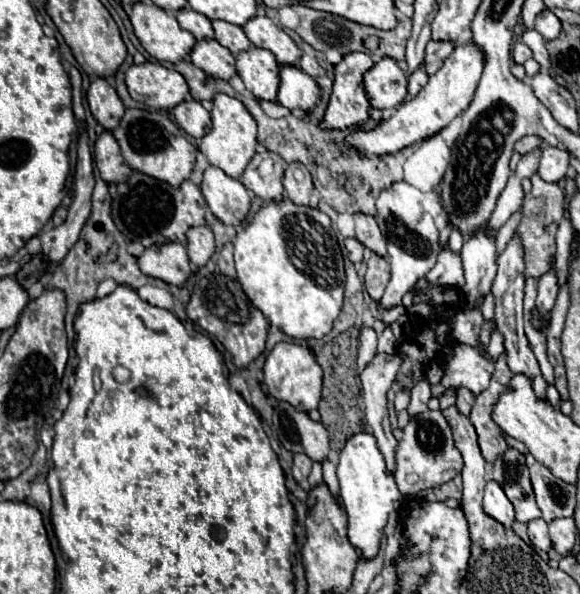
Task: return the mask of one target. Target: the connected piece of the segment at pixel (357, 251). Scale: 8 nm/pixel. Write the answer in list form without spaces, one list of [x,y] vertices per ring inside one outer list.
[[[347,238],[347,240],[345,240],[345,246],[347,246],[347,250],[349,250],[349,258],[351,258],[351,262],[361,262],[361,260],[363,260],[365,246],[363,246],[359,240],[355,240],[355,238]]]

